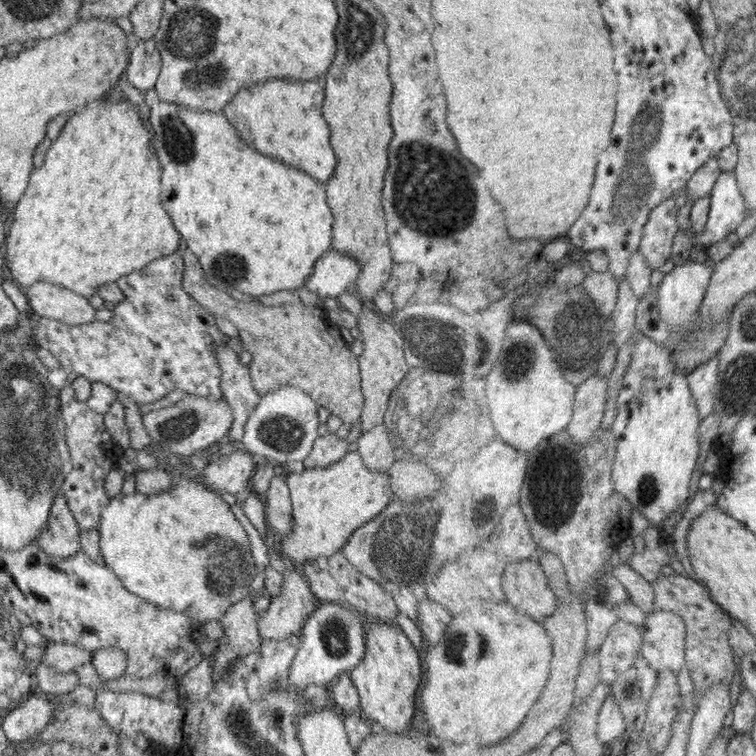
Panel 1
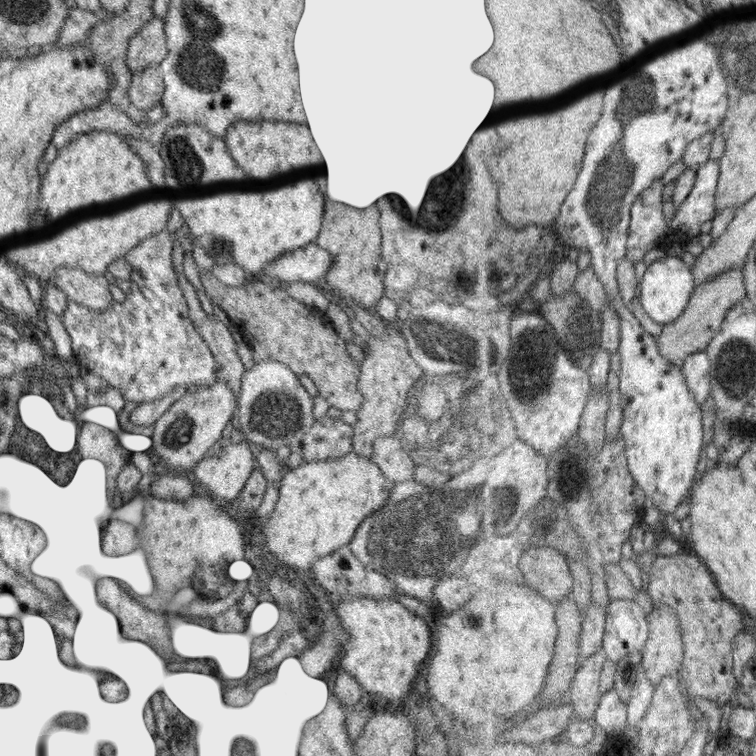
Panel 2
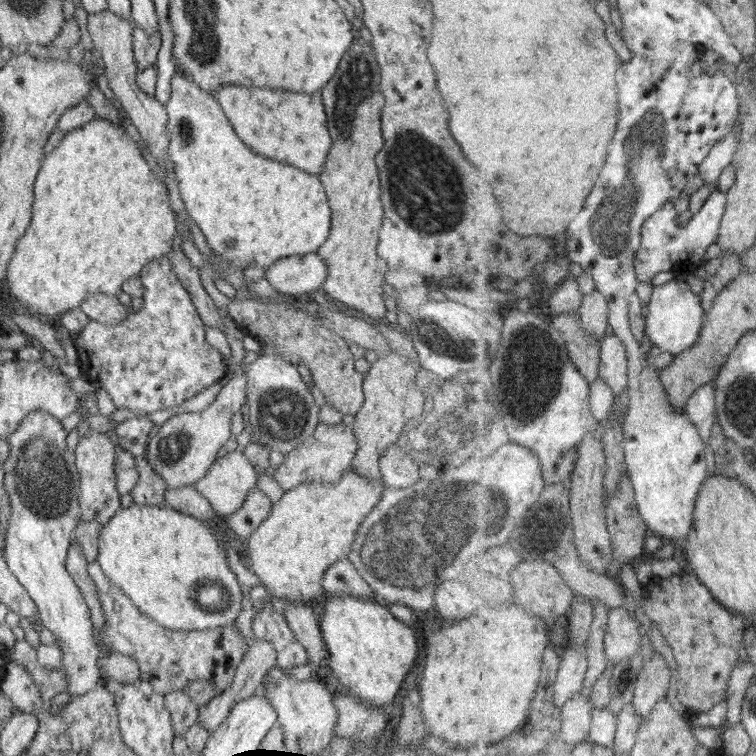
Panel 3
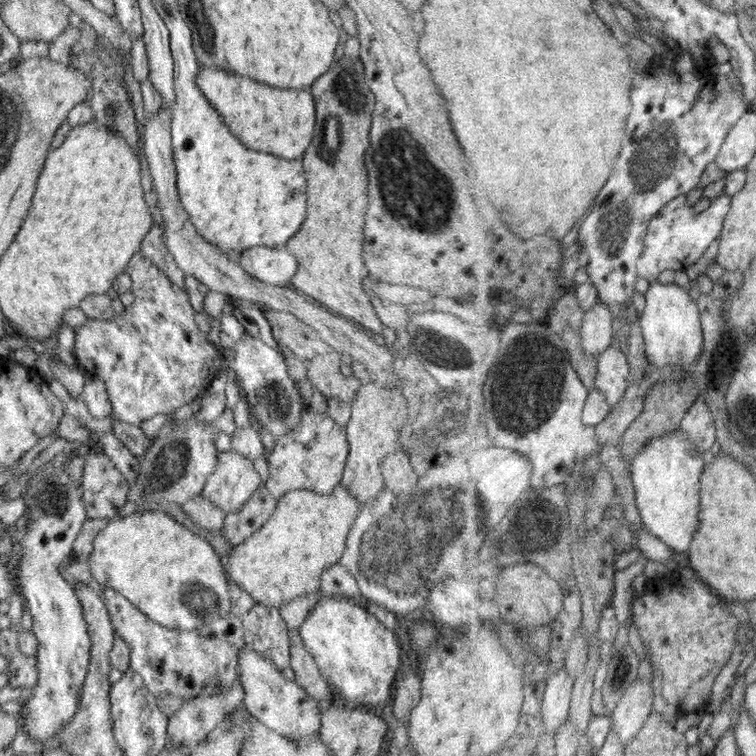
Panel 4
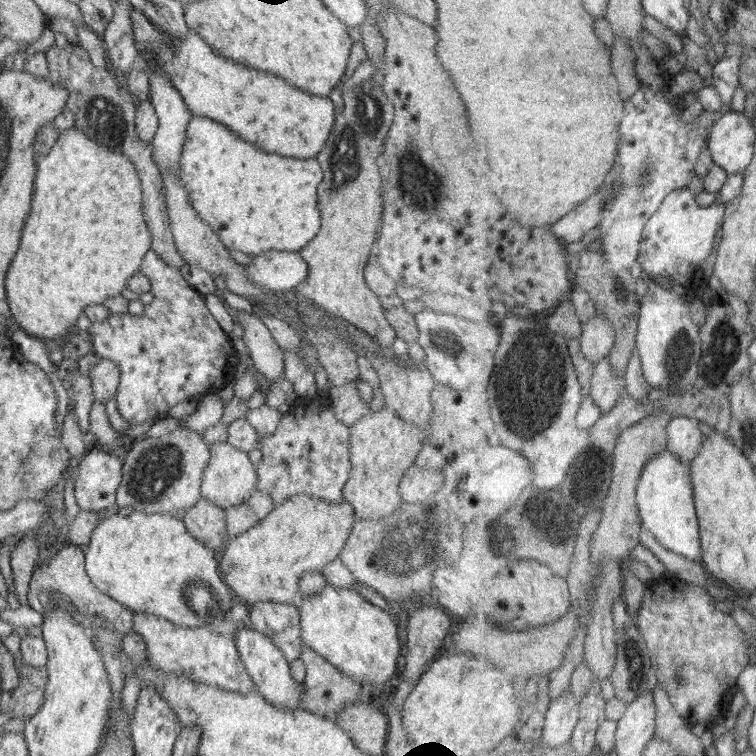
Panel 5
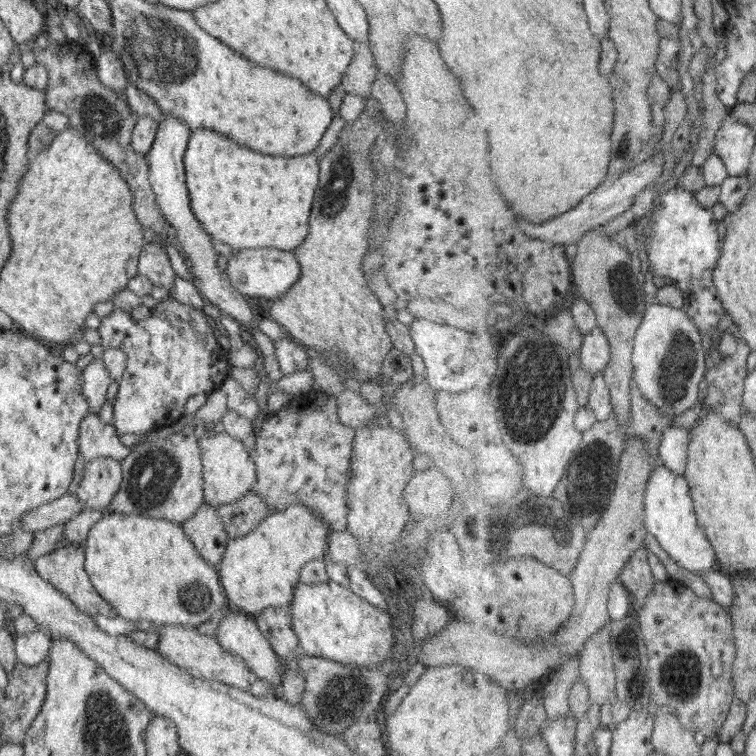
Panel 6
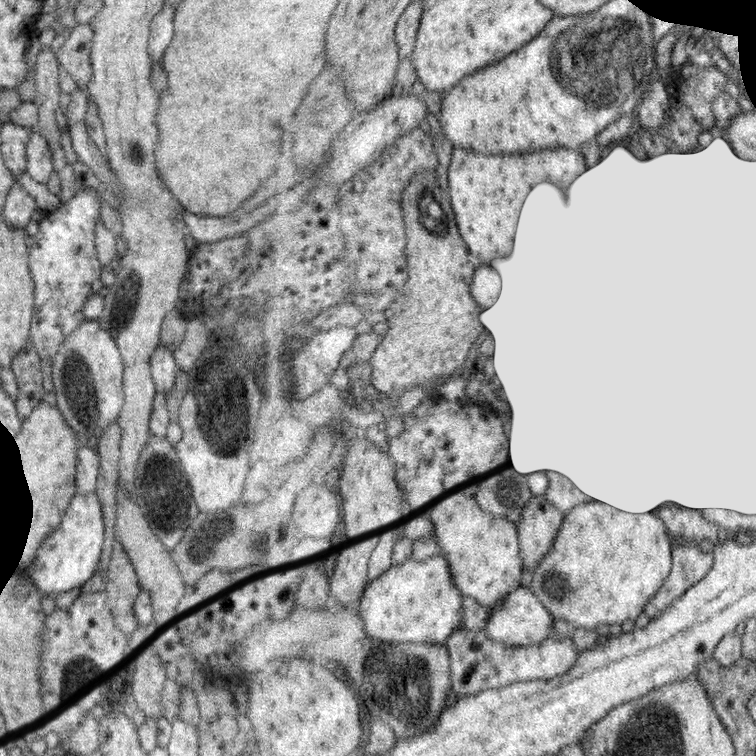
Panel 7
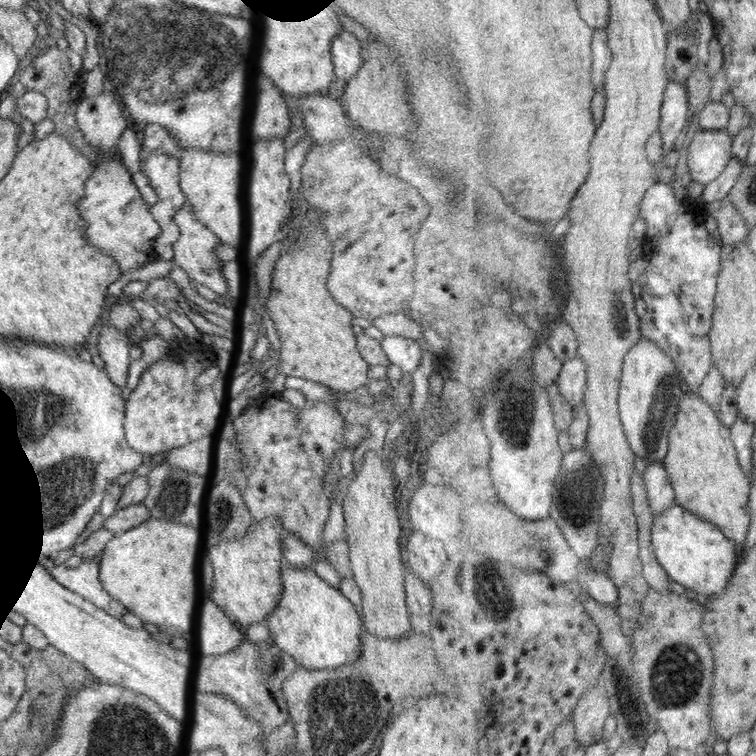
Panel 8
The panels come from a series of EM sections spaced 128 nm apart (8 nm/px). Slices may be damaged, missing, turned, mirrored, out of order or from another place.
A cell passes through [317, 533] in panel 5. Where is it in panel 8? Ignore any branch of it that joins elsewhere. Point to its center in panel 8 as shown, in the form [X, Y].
[246, 570]

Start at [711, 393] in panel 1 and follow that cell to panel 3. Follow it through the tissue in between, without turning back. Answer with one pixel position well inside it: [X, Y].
[702, 410]

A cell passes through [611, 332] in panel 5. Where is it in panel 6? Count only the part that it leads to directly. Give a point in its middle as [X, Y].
[596, 355]

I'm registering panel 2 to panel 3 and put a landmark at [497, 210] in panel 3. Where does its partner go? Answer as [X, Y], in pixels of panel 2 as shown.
[493, 193]

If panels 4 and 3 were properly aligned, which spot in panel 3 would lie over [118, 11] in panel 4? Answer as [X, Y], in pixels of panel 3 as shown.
[109, 16]

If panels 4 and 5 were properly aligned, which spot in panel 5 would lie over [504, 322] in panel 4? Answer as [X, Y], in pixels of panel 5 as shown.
[504, 312]

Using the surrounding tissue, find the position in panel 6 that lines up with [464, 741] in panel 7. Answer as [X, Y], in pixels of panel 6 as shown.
[281, 750]

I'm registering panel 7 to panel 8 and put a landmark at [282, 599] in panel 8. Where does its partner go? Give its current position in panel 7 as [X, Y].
[452, 581]

